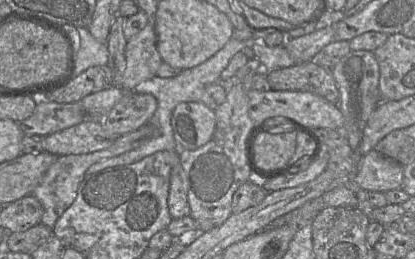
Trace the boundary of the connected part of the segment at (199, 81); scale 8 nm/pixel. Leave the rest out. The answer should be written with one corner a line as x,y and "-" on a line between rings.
232,37
227,44
210,59
198,66
180,71
176,77
160,78
154,76
139,83
132,91
141,94
151,94
157,99
157,110
149,122
149,124
157,130
156,134
151,138
141,141
136,148
128,152
94,163
88,168
87,175
108,167
132,164
159,151
175,151
176,142
171,126
172,111
181,102
201,102
201,97
206,88
220,80
221,73
228,66
231,58
237,52
242,51
244,47
249,46
245,42

